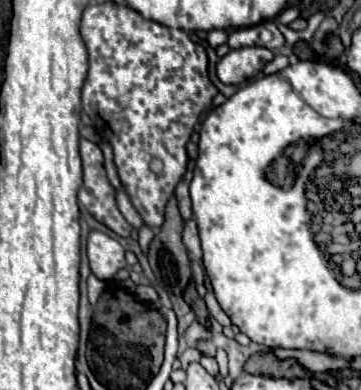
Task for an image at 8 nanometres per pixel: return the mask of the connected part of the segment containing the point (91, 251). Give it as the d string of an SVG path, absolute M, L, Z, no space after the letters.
M99 230L89 232L87 256L89 256L89 266L93 276L97 276L103 282L111 280L117 274L117 270L125 268L123 246Z

